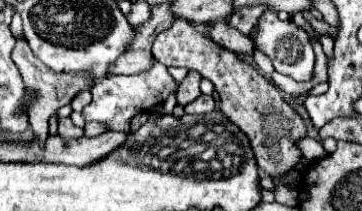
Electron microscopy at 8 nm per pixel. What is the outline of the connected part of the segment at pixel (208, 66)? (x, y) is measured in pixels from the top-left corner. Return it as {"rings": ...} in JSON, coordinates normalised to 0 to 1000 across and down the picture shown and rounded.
{"rings":[[[486,90],[464,147],[431,175],[420,213],[420,270],[459,318],[514,318],[525,336],[547,336],[558,365],[591,393],[605,450],[602,507],[685,640],[707,725],[713,791],[740,839],[773,848],[796,829],[829,763],[834,725],[823,706],[823,668],[845,649],[834,555],[807,517],[807,498],[790,488],[779,441],[685,289],[663,280],[641,242],[608,232],[591,194],[580,194],[508,90]]]}

